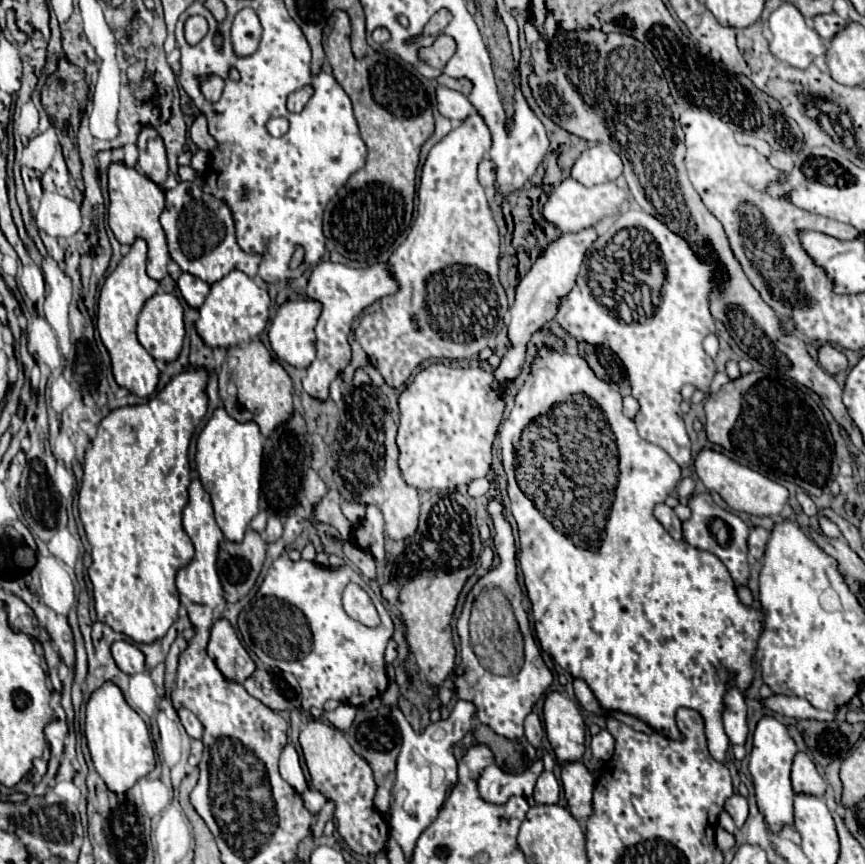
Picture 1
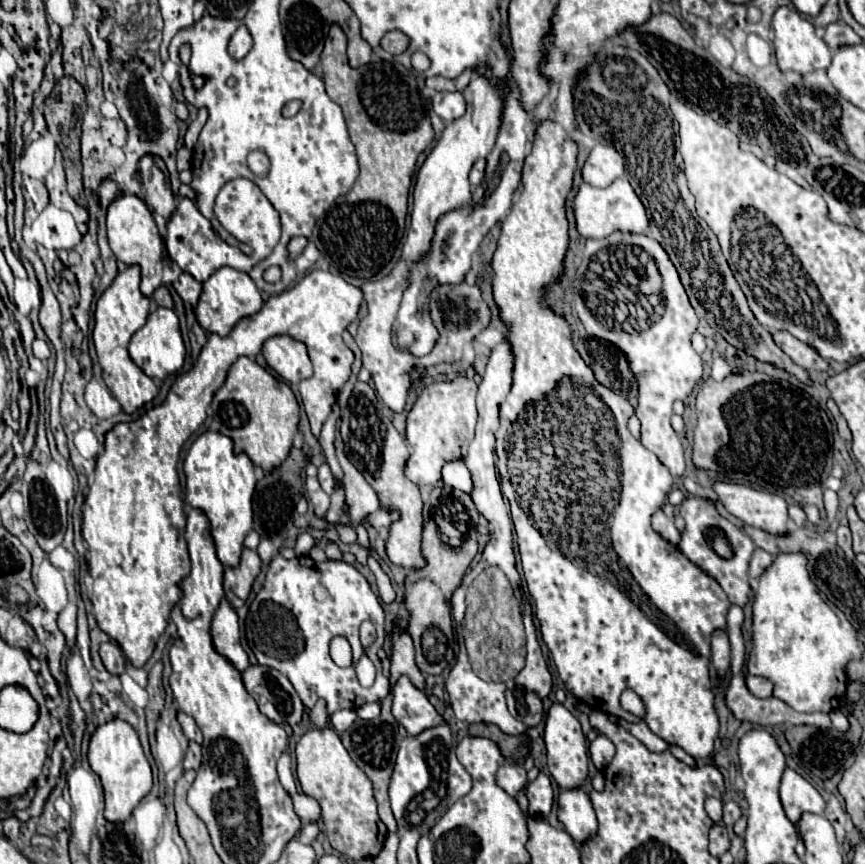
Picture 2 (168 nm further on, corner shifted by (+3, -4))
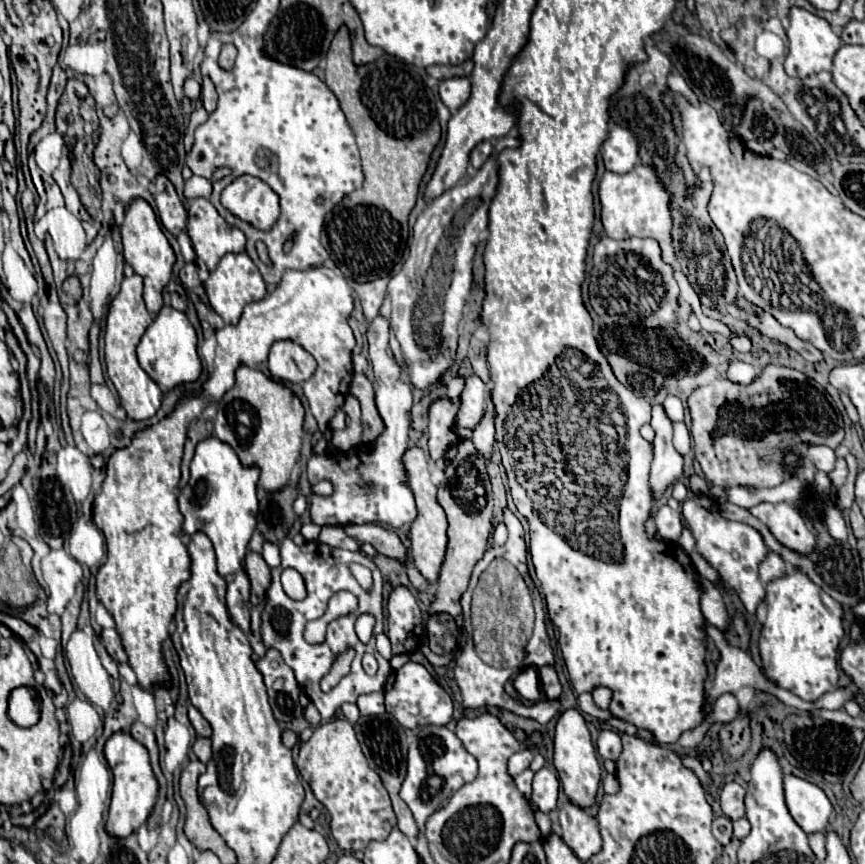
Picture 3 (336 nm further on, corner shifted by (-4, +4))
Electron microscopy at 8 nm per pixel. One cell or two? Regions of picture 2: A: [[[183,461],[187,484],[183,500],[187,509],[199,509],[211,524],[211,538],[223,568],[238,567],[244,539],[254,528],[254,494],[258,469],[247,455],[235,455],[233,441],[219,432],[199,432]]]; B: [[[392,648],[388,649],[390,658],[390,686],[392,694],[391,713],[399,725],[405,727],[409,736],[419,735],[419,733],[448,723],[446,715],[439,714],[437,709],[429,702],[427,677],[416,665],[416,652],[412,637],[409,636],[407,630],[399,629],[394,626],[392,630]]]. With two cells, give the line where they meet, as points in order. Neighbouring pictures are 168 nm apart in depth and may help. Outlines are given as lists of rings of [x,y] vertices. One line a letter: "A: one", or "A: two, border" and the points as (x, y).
A: one
B: two, border (391, 686), (401, 674), (405, 674), (417, 687), (426, 690)

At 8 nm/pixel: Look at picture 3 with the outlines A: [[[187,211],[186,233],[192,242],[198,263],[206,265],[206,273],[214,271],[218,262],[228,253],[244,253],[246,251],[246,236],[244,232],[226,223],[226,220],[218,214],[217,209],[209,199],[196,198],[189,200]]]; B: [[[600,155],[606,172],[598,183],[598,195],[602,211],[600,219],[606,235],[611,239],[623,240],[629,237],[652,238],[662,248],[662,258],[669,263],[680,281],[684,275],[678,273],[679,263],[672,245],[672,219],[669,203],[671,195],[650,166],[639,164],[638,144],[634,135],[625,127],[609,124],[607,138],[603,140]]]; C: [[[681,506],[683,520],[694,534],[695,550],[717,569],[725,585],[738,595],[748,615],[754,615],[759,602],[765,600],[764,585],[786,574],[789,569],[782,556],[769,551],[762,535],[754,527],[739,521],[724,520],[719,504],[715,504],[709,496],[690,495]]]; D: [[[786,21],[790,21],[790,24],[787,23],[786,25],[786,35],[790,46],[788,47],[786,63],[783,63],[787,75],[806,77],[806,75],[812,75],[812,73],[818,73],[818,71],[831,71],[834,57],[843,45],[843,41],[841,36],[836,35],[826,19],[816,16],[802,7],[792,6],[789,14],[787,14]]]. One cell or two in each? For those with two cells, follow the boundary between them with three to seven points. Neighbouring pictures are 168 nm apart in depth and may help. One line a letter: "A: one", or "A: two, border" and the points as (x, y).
A: one
B: two, border (638, 164), (622, 173), (606, 171)
C: two, border (769, 551), (758, 566), (758, 578), (764, 584)
D: one

